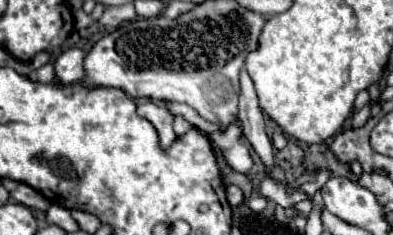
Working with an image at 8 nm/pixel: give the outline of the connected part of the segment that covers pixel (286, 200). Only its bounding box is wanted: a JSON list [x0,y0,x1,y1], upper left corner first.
[260,177,307,209]

